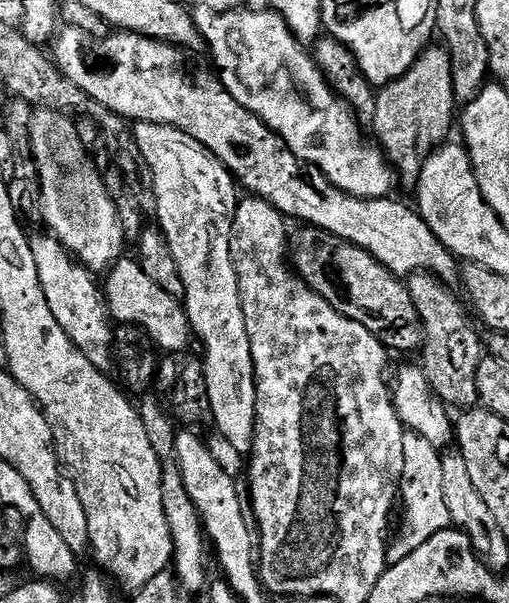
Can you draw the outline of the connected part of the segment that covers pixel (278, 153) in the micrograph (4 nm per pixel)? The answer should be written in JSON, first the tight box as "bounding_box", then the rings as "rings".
{"bounding_box":[53,29,459,285],"rings":[[[77,29],[63,30],[57,36],[53,47],[58,54],[57,70],[79,87],[85,95],[94,98],[95,103],[107,107],[109,111],[121,115],[127,121],[159,123],[165,127],[180,129],[185,135],[191,135],[234,176],[241,186],[243,183],[250,190],[247,192],[251,196],[260,198],[265,203],[271,203],[283,217],[290,218],[291,215],[294,219],[303,219],[301,221],[303,224],[325,231],[335,239],[342,239],[345,243],[355,243],[399,277],[429,273],[447,285],[453,284],[453,279],[455,282],[459,278],[459,260],[451,255],[447,247],[434,236],[432,229],[428,229],[428,225],[417,210],[410,208],[409,211],[404,204],[393,203],[393,198],[390,197],[357,199],[336,189],[317,169],[307,167],[302,160],[297,159],[287,149],[286,142],[279,139],[265,123],[262,123],[260,117],[244,109],[244,105],[240,105],[240,101],[236,101],[236,97],[232,97],[232,93],[226,91],[217,74],[210,72],[209,75],[206,71],[197,71],[196,68],[190,67],[189,61],[185,59],[187,56],[179,48],[129,33],[110,33],[97,39]]]}

